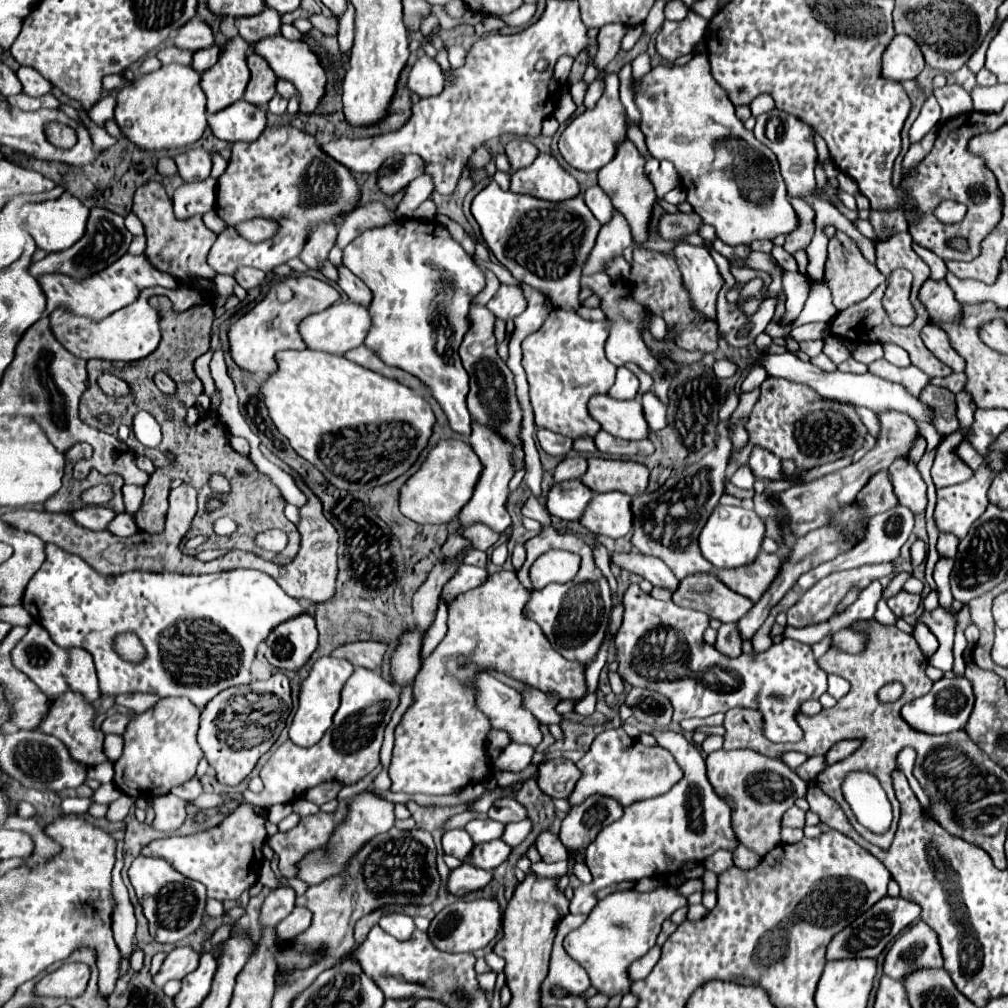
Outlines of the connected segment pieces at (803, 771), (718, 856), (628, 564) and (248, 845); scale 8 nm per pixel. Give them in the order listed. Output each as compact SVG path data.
M819 755L819 757L809 757L807 759L807 763L803 763L799 769L797 769L797 773L799 773L799 777L803 777L807 783L811 783L811 781L815 781L815 777L825 769L825 755Z
M717 851L717 853L713 853L711 857L707 857L705 861L703 861L703 867L705 867L705 871L713 871L713 873L723 873L723 871L727 871L727 867L731 867L733 865L733 859L731 859L731 853L729 851Z
M633 551L633 553L613 553L611 559L621 569L627 569L627 571L641 575L643 579L651 581L655 587L665 587L671 591L675 591L679 587L679 579L675 579L673 571L657 557Z
M249 803L239 805L225 821L213 829L199 831L187 837L165 837L155 839L147 847L143 847L145 857L161 857L171 863L179 873L195 879L207 887L207 895L219 901L237 899L245 889L257 883L259 865L263 861L261 847L267 839L267 831L263 823L267 821L267 811L261 807L253 807Z

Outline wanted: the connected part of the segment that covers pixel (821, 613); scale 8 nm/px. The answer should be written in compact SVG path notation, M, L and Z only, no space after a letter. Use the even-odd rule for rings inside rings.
M893 563L863 565L863 567L857 567L857 569L849 569L849 571L841 571L841 573L831 573L827 577L823 577L819 583L815 583L811 589L807 589L793 607L789 607L789 611L787 611L787 625L805 627L805 625L815 625L815 623L827 621L835 613L835 607L841 603L841 599L851 589L851 585L859 585L859 589L865 589L871 581L881 579L883 575L891 575L893 569L895 569Z

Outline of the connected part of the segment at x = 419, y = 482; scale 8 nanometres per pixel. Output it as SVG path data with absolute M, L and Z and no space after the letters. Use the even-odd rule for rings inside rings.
M461 439L439 441L419 471L401 487L401 513L415 523L451 523L471 499L483 465L471 445Z

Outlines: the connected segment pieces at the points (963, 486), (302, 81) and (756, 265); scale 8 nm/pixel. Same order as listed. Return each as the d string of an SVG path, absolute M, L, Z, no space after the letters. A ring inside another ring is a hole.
M991 453L989 457L985 457L983 465L973 473L973 477L969 481L951 485L951 487L941 487L937 489L937 507L935 507L935 523L939 527L939 531L951 531L955 533L959 539L963 539L971 527L971 523L983 515L983 511L987 509L989 501L987 501L987 489L993 481L993 477L997 473L1001 473L1005 469L1005 453Z
M273 35L273 37L261 39L259 43L249 43L249 47L269 63L269 67L275 71L277 77L291 81L299 89L301 113L309 115L321 105L323 95L325 95L325 85L327 85L327 73L321 67L319 59L309 51L309 47L303 41L289 41L283 35Z
M753 251L747 257L745 265L753 267L753 269L759 269L759 271L767 271L773 277L773 285L769 287L769 293L771 295L777 293L781 299L785 299L785 293L783 293L783 287L781 287L781 273L783 273L783 269L775 263L775 259L771 255L767 255L767 253L755 253Z

